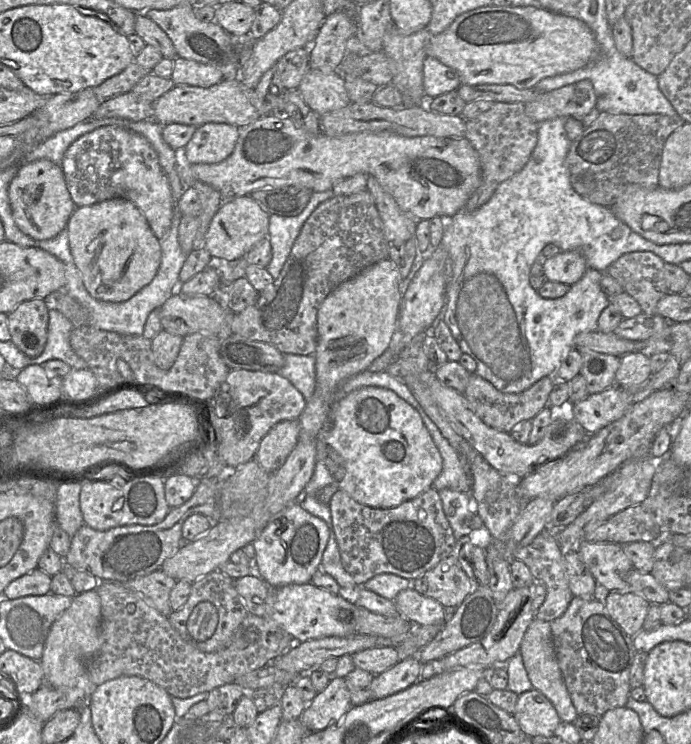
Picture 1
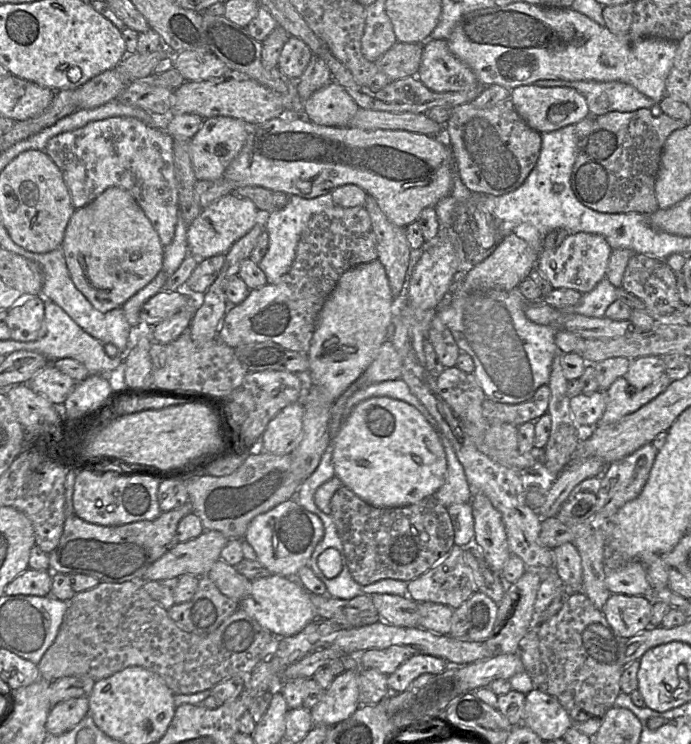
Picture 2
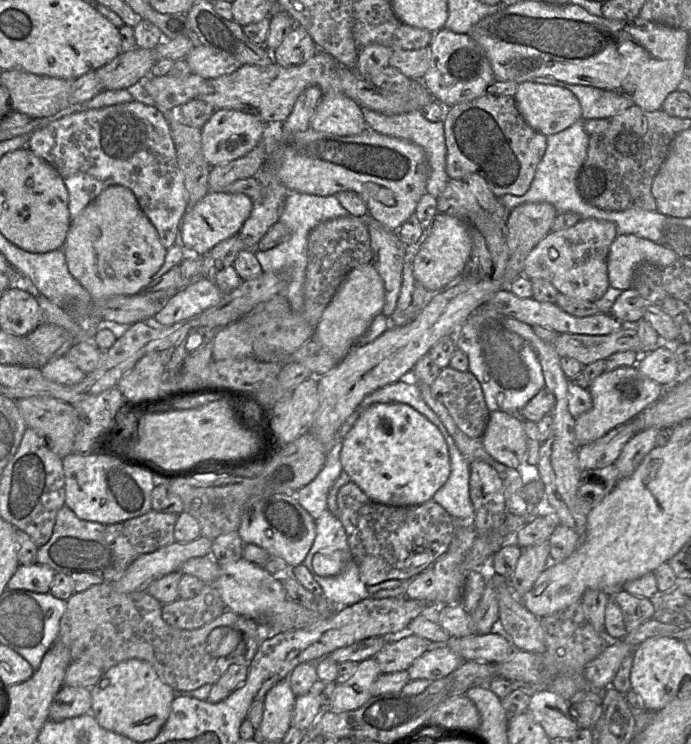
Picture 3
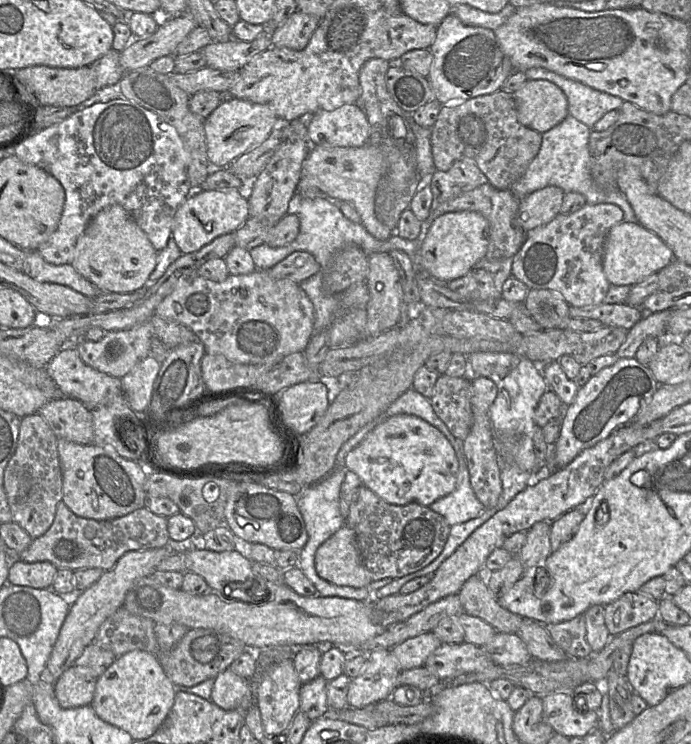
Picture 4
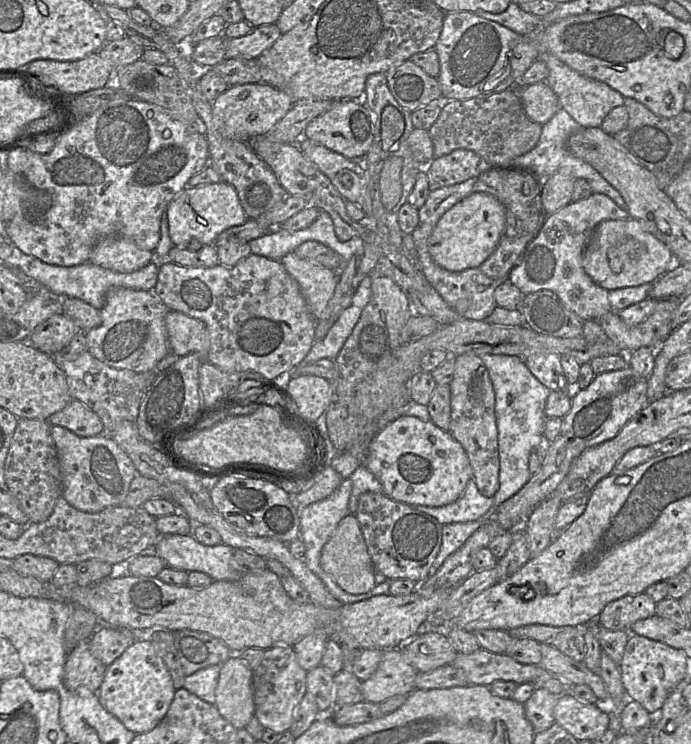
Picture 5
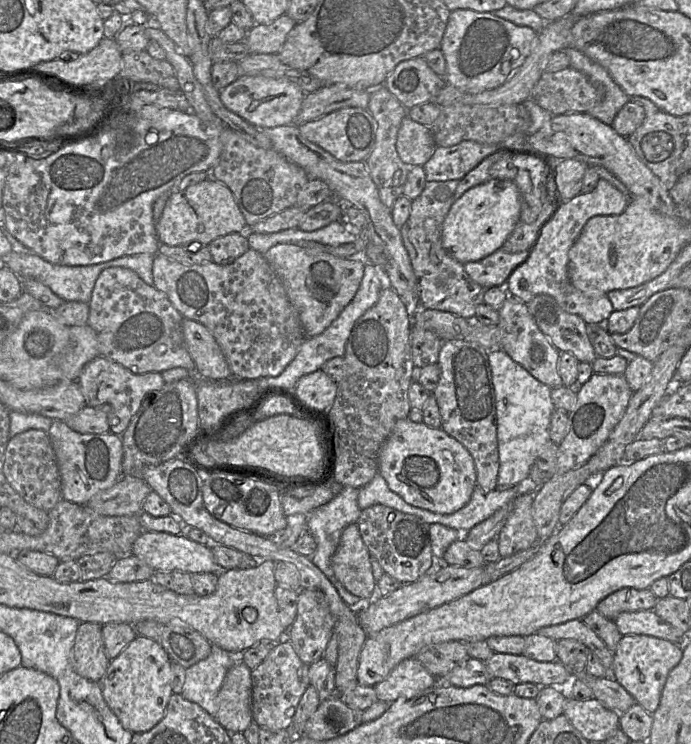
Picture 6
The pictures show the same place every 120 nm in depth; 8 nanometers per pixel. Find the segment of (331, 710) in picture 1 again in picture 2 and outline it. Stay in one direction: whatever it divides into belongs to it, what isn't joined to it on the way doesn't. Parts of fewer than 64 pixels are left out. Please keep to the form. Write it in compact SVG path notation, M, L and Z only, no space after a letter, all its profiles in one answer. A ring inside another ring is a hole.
M358 670L336 676L316 706L311 708L314 726L334 726L359 708Z

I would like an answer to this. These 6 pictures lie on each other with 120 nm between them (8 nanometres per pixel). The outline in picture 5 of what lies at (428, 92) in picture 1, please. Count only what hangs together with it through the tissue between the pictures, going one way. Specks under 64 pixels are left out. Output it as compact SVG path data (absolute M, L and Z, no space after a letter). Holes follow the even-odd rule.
M470 11L445 13L442 31L434 49L440 63L440 73L437 79L442 97L448 100L466 100L514 88L518 79L540 55L536 44L529 36L516 33L495 21L482 18Z

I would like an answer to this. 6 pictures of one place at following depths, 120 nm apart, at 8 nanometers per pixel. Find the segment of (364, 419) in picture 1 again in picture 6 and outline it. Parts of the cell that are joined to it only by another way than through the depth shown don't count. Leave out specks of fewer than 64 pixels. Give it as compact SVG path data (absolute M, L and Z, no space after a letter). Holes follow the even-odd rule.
M409 418L399 419L385 441L379 455L379 473L388 487L407 503L439 514L452 514L463 508L477 486L476 467L469 451L441 428L432 428Z

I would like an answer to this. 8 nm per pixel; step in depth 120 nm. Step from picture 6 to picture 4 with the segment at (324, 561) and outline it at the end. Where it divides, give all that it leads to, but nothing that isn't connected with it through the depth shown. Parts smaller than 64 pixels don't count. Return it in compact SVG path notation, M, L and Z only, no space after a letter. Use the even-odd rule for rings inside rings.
M336 466L334 470L319 482L310 485L302 491L297 498L297 506L304 520L305 528L308 534L308 540L305 546L299 552L298 568L313 583L317 590L317 595L321 597L339 597L353 600L370 600L372 592L367 587L352 588L348 586L337 586L322 579L315 569L315 554L320 545L322 545L330 536L336 533L343 525L345 519L340 511L340 491L345 478L345 467Z

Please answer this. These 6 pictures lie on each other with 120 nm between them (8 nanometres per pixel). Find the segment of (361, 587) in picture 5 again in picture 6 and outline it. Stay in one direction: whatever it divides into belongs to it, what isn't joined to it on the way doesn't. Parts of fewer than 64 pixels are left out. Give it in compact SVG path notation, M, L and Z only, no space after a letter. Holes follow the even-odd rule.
M357 523L348 525L341 534L332 557L337 580L353 595L369 598L377 593L372 573L371 556L361 537Z

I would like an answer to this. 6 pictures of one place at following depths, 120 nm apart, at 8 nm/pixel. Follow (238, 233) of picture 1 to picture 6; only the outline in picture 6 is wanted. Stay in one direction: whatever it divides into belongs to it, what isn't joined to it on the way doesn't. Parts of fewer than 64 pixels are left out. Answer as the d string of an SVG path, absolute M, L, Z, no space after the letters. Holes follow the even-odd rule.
M210 177L181 191L171 191L155 230L160 244L207 246L216 238L247 230L246 220L231 190Z

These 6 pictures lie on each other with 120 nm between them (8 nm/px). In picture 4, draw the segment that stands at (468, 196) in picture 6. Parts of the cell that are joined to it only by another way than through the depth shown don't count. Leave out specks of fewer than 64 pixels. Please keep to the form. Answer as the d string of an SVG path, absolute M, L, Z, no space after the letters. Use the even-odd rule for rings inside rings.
M475 211L446 212L433 220L425 238L419 246L419 266L418 271L423 269L427 274L446 284L448 281L457 279L465 275L479 260L485 257L489 244L489 224L488 221Z

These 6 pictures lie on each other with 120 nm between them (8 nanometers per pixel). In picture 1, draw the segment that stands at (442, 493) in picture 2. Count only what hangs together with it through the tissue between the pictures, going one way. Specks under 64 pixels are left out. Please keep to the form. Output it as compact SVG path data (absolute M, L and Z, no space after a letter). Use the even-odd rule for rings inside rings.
M420 407L418 409L419 415L442 457L442 470L434 480L432 488L436 491L450 489L469 494L470 479L459 455L442 435L435 423L425 413L423 408Z

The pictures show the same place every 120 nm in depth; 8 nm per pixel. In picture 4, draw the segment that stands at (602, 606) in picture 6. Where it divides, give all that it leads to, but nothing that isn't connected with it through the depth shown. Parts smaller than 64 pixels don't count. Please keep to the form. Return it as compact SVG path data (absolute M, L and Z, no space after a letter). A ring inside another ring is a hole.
M637 592L625 593L605 606L604 621L611 637L658 618L658 601Z

